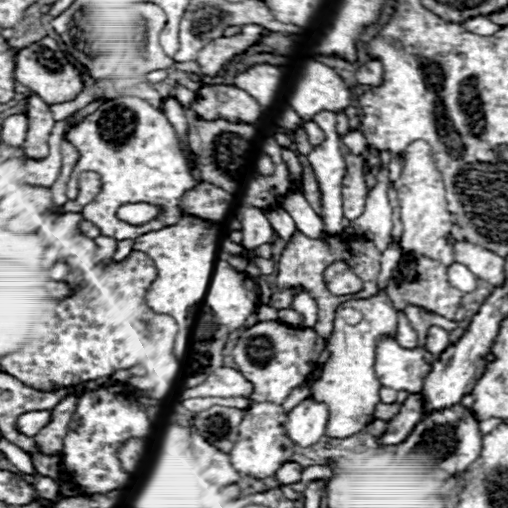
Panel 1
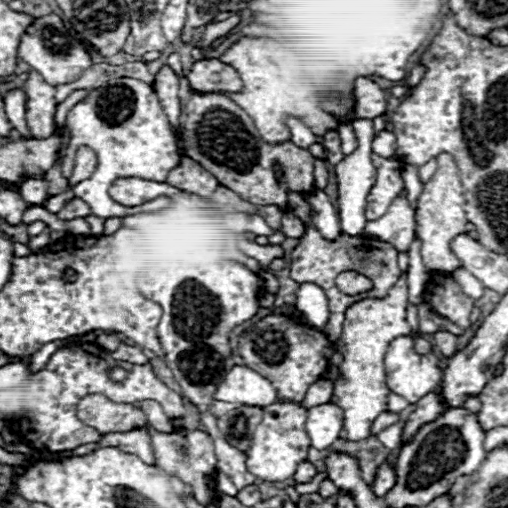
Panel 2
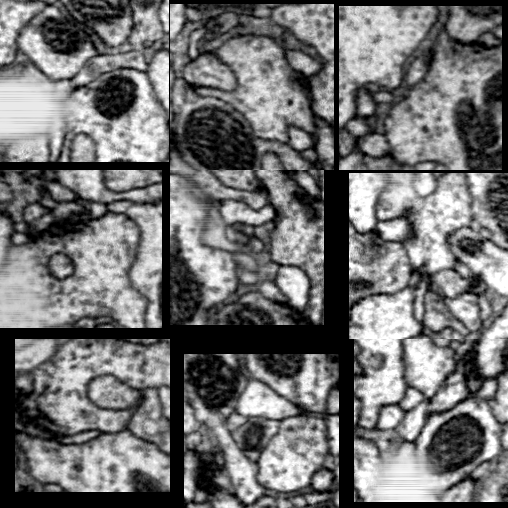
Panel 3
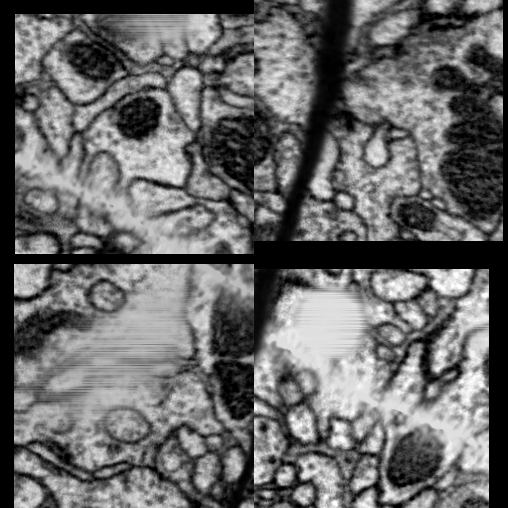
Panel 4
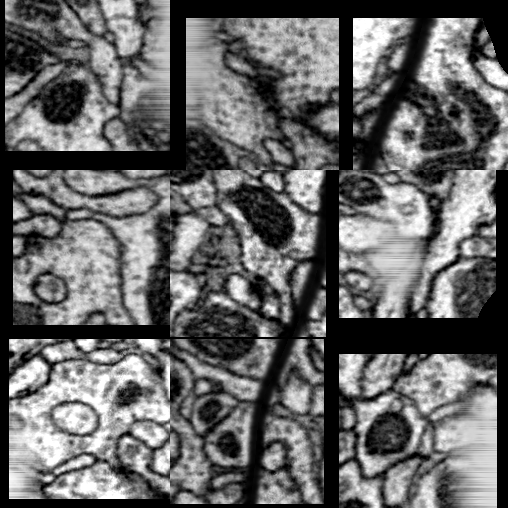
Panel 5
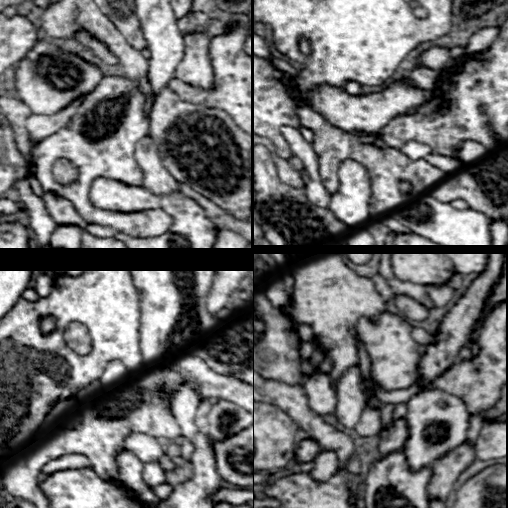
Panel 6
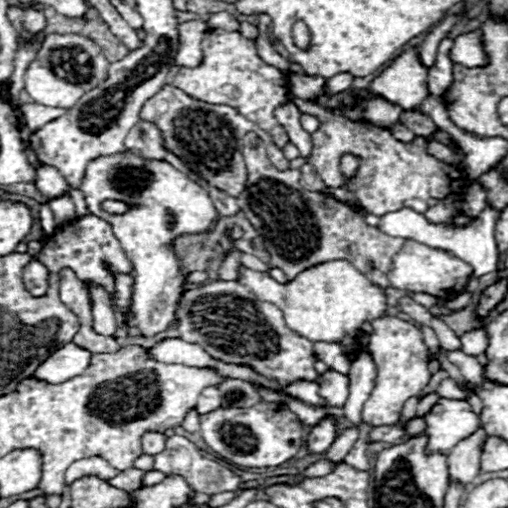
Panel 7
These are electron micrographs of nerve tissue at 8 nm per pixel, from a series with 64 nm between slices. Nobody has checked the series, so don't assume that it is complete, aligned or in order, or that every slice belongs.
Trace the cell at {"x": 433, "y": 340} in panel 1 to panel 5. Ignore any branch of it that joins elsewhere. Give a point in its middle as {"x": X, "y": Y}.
{"x": 360, "y": 282}

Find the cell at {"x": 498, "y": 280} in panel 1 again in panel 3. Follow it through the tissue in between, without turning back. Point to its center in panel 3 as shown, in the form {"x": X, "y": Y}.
{"x": 501, "y": 271}

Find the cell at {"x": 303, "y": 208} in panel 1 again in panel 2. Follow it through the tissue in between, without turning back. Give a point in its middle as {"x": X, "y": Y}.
{"x": 325, "y": 217}

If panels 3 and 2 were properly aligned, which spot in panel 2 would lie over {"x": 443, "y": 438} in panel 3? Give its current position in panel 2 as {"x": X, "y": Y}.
{"x": 428, "y": 445}

